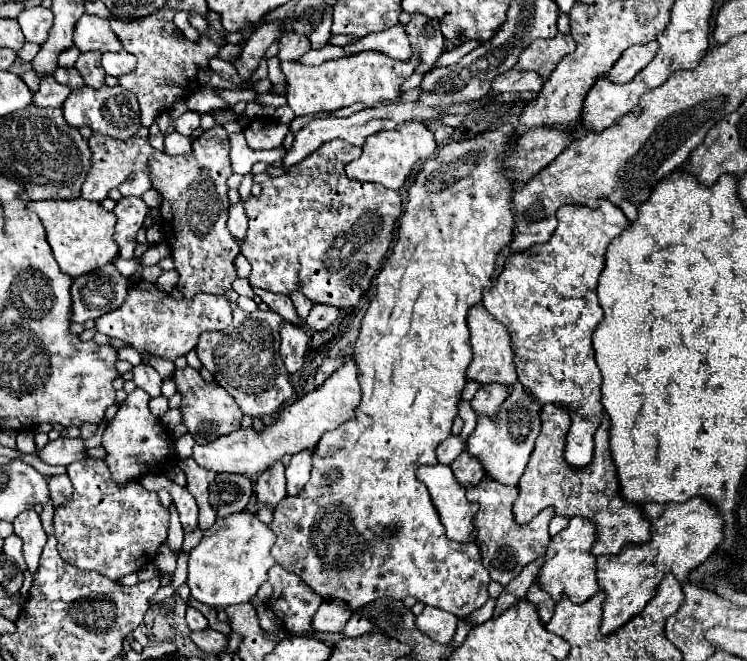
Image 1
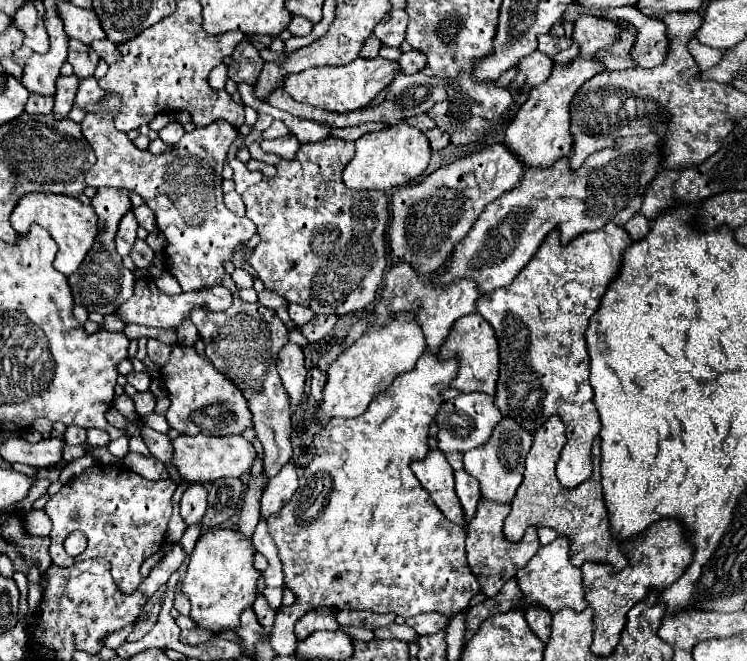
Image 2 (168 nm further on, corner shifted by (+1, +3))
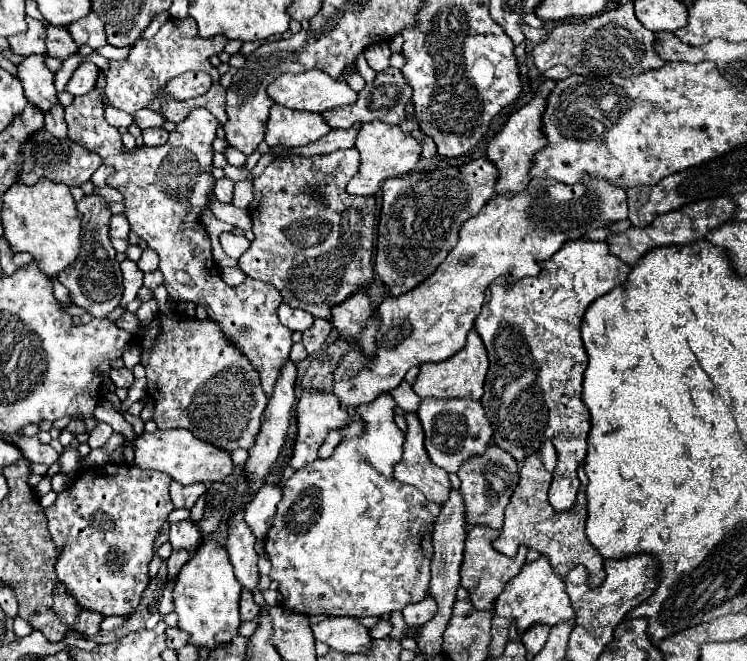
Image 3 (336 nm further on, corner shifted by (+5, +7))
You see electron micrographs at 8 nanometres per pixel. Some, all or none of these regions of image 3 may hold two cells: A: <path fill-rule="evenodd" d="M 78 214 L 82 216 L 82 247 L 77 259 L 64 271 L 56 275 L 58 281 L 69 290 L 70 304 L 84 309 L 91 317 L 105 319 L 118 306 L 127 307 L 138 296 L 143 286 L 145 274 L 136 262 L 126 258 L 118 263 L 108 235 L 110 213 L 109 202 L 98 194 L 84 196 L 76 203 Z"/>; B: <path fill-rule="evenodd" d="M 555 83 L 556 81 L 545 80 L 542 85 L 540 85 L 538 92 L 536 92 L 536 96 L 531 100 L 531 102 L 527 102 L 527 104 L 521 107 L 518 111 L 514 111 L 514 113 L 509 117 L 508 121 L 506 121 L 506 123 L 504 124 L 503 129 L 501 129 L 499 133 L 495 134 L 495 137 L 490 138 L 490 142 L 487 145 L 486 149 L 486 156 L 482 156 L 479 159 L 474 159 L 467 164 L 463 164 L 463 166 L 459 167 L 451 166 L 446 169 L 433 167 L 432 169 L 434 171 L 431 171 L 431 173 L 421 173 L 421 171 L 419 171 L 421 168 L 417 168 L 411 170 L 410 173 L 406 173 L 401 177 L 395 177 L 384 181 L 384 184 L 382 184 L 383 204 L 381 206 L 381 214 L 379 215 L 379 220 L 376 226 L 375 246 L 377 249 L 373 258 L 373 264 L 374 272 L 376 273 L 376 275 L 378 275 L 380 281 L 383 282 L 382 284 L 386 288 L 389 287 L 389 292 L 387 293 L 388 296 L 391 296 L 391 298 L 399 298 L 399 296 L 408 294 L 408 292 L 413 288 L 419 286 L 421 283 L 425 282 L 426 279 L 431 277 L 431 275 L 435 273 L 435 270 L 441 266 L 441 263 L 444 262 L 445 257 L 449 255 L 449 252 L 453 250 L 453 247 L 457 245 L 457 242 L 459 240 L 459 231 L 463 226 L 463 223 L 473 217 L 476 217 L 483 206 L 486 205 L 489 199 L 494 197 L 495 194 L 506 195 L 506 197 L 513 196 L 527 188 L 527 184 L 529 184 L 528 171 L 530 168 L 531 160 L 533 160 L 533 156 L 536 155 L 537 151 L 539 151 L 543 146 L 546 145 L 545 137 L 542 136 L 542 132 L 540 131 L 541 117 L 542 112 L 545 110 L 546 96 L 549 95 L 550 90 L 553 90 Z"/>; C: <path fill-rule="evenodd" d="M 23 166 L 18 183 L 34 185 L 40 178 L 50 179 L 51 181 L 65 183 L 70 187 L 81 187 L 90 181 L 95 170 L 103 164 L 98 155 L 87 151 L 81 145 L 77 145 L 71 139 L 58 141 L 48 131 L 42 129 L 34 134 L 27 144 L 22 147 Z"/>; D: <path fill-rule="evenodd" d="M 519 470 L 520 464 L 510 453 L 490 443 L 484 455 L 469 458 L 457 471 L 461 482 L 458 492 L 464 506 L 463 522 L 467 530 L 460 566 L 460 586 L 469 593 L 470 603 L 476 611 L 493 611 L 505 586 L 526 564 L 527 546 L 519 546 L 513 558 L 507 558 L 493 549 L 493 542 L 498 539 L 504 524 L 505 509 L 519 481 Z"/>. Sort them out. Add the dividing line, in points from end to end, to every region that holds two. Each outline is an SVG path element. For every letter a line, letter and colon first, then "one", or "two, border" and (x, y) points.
A: two, border (120, 263), (118, 268), (122, 276), (123, 290), (118, 305)
B: two, border (486, 156), (496, 169), (496, 180), (493, 184), (493, 190), (496, 193)
C: one
D: two, border (499, 530), (489, 529), (484, 526), (474, 526), (467, 531)

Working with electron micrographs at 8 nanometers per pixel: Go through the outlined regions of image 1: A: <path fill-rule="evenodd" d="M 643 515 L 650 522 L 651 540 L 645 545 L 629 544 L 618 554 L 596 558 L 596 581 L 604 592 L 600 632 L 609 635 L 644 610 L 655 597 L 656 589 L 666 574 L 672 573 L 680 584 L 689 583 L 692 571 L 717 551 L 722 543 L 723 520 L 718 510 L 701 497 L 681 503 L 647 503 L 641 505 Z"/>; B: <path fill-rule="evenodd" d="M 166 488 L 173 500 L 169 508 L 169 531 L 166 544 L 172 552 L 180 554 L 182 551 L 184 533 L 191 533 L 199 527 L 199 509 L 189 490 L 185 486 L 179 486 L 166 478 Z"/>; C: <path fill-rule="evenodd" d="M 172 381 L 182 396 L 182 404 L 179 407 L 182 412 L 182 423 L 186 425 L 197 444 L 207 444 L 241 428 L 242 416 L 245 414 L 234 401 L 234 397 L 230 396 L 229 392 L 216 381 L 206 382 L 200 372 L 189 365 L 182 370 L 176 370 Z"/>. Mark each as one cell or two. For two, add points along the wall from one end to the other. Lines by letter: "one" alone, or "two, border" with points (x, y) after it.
A: one
B: two, border (174, 505), (181, 528), (185, 532)
C: one

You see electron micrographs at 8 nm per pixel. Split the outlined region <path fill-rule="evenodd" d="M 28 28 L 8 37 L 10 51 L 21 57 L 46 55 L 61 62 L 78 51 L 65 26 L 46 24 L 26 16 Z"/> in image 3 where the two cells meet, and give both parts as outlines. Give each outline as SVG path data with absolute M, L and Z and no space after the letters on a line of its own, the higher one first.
M26 16L28 28L24 32L8 37L10 51L21 57L46 55L46 22Z
M46 24L46 56L60 59L61 62L78 51L71 34L65 26Z

